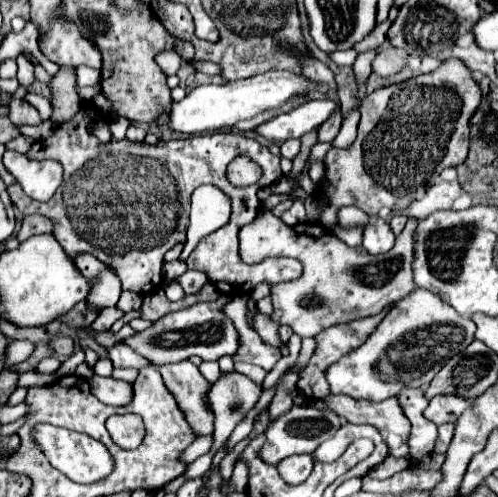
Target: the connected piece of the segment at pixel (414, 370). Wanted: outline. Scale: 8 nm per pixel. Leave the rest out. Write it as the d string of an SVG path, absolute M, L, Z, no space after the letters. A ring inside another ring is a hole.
M417 289L395 305L367 343L347 353L327 369L331 393L343 393L353 399L383 401L395 397L401 389L423 387L423 375L461 353L461 349L473 341L473 333L475 323L469 317L459 315L435 293Z

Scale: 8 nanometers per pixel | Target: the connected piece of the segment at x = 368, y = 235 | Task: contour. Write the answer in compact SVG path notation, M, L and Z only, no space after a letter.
M377 219L375 223L371 223L363 229L363 247L371 255L387 253L393 247L393 243L395 243L393 231L391 231L389 223L385 223L383 219Z

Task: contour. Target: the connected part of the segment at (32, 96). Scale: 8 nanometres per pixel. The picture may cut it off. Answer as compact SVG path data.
M25 93L25 101L29 101L39 111L43 123L45 121L51 121L51 103L45 97L41 97L37 93Z

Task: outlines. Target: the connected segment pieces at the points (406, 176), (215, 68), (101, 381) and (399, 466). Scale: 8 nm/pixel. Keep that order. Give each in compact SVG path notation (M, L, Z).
M459 59L443 61L435 71L425 75L415 75L411 79L379 87L361 99L361 121L357 139L347 149L329 149L325 163L323 181L315 189L317 203L321 207L319 223L323 227L337 225L337 213L341 207L355 205L367 215L377 215L381 207L405 209L419 187L429 185L429 181L447 167L457 167L465 161L469 149L469 119L481 101L481 91L471 79L469 69Z
M191 61L191 65L195 67L195 71L201 71L209 77L219 77L221 75L221 67L215 63L203 63L203 61Z
M93 375L89 379L89 385L91 385L91 393L105 405L123 407L133 399L133 389L131 389L131 383L127 381Z
M388 456L382 463L375 466L368 475L377 479L386 479L397 472L401 472L410 466L410 462L405 458L395 458Z

